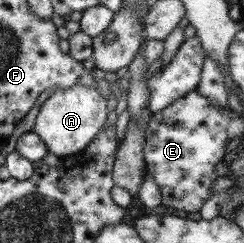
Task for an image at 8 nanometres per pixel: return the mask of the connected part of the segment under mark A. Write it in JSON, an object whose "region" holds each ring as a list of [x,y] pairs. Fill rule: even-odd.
{"region":[[[74,84],[64,90],[54,89],[43,98],[30,131],[38,135],[48,148],[48,153],[53,153],[59,160],[90,144],[106,121],[106,100],[92,87]]]}

